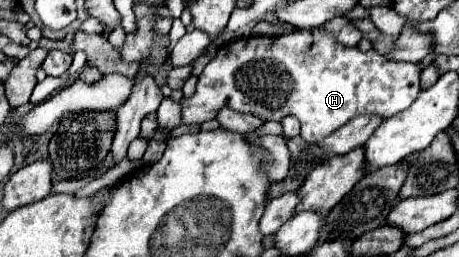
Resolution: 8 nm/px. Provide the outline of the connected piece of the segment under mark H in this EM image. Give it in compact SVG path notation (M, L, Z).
M322 27L296 29L290 35L280 37L244 37L218 47L216 57L204 67L198 77L192 97L182 99L182 123L202 125L216 119L222 107L240 113L252 113L264 121L282 121L286 115L294 115L302 123L302 139L318 143L356 115L378 115L382 119L392 117L408 109L420 93L420 67L414 63L386 61L384 55L374 49L362 53L356 47L338 47Z

